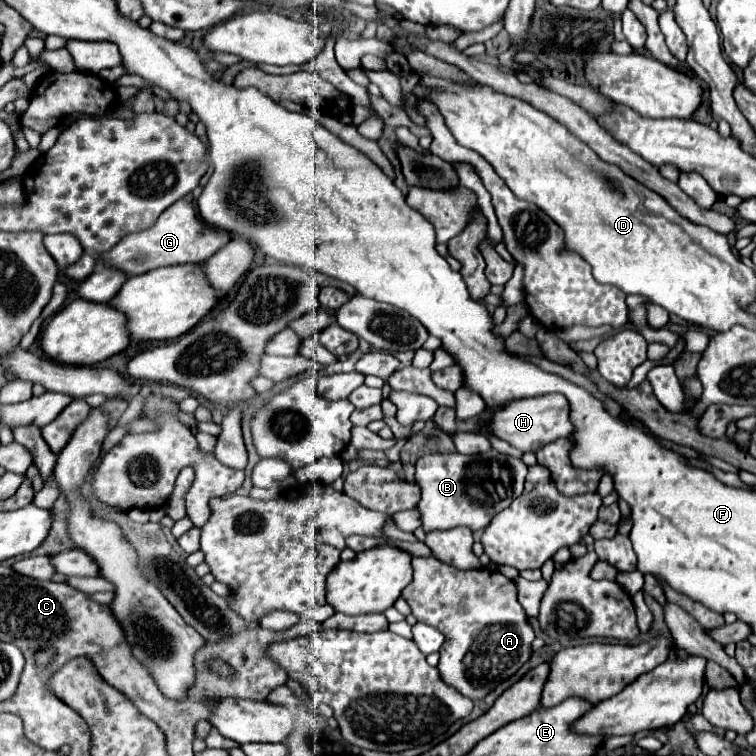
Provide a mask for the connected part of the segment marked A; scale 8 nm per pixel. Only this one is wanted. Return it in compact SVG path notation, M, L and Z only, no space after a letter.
M414 556L412 558L412 568L414 568L414 580L410 586L402 592L404 600L410 604L412 614L416 616L418 622L424 622L436 630L440 630L446 638L440 648L440 678L456 688L460 694L480 700L488 692L494 690L494 686L506 678L510 678L532 654L530 644L534 640L534 630L526 620L526 612L518 602L518 590L514 580L506 578L504 574L488 568L478 568L478 570L458 570L454 566L446 566L444 562L428 556Z

